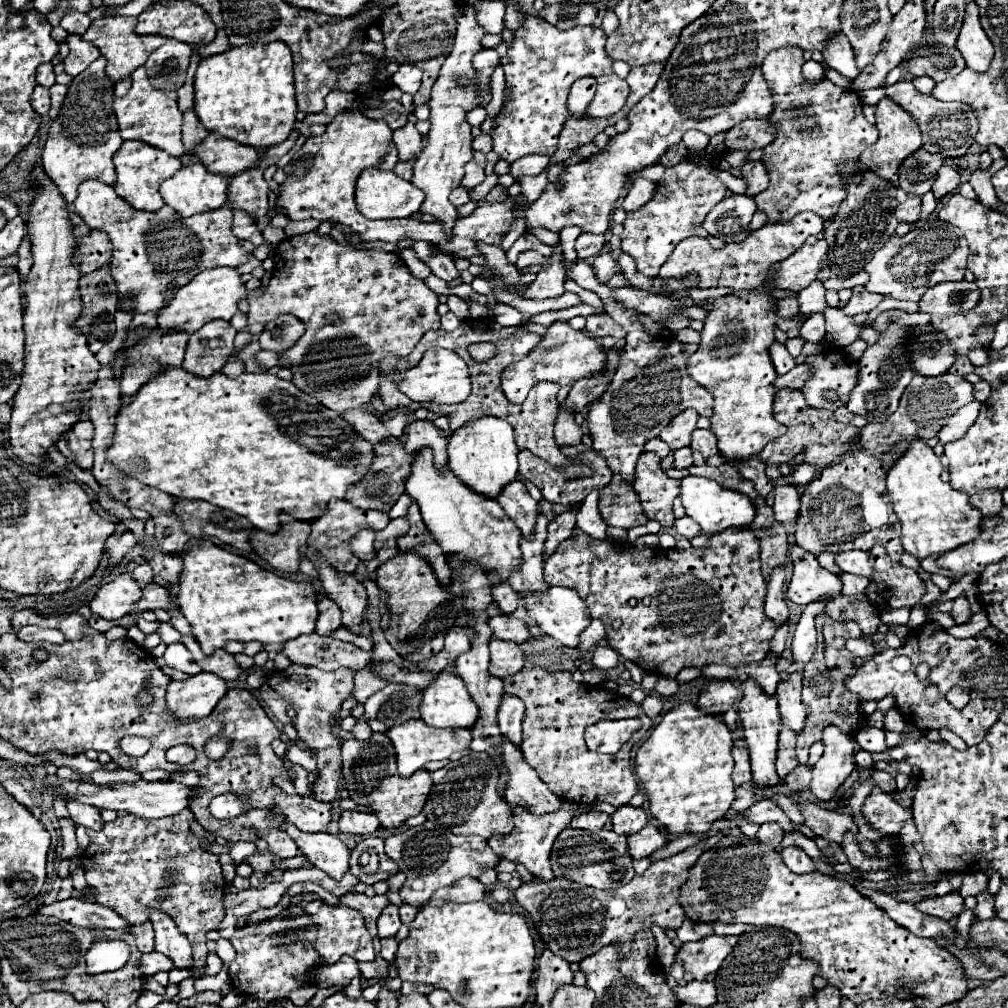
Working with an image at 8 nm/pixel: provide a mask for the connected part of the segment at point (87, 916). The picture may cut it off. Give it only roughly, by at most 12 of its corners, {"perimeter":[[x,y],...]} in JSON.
{"perimeter":[[70,897],[42,913],[76,927],[130,931],[110,907]]}

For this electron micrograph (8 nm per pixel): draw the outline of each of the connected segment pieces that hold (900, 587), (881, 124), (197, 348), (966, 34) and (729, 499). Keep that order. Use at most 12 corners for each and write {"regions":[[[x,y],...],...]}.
{"regions":[[[888,555],[870,557],[876,585],[892,607],[924,595],[918,573]],[[888,97],[876,105],[878,141],[860,155],[898,187],[898,167],[920,149],[920,129]],[[228,321],[190,335],[182,367],[218,373],[234,349]],[[976,5],[966,7],[956,49],[976,73],[988,71],[994,47]],[[684,477],[686,515],[708,535],[744,529],[756,507],[706,477]]]}

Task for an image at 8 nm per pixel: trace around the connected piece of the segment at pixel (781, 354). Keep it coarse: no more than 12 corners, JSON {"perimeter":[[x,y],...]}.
{"perimeter":[[774,341],[768,351],[778,375],[794,367],[794,357]]}

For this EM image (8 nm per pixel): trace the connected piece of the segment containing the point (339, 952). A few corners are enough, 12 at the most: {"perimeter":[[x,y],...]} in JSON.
{"perimeter":[[320,899],[290,903],[318,919],[314,949],[326,965],[342,955],[374,961],[360,911]]}

